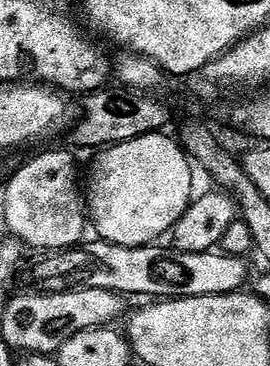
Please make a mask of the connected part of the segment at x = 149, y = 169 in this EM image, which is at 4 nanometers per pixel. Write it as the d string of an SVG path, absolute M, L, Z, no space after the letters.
M160 132L157 134L146 134L137 140L129 140L122 142L116 146L109 146L98 151L99 154L95 158L95 163L91 166L91 175L86 175L85 178L85 206L89 211L89 222L96 230L98 237L105 242L112 242L114 246L150 246L158 243L162 234L170 235L174 231L175 225L181 220L183 213L191 206L193 201L193 193L191 189L195 186L195 178L191 175L191 166L193 167L192 159L189 157L186 150L178 141L175 142L167 135L167 132Z

